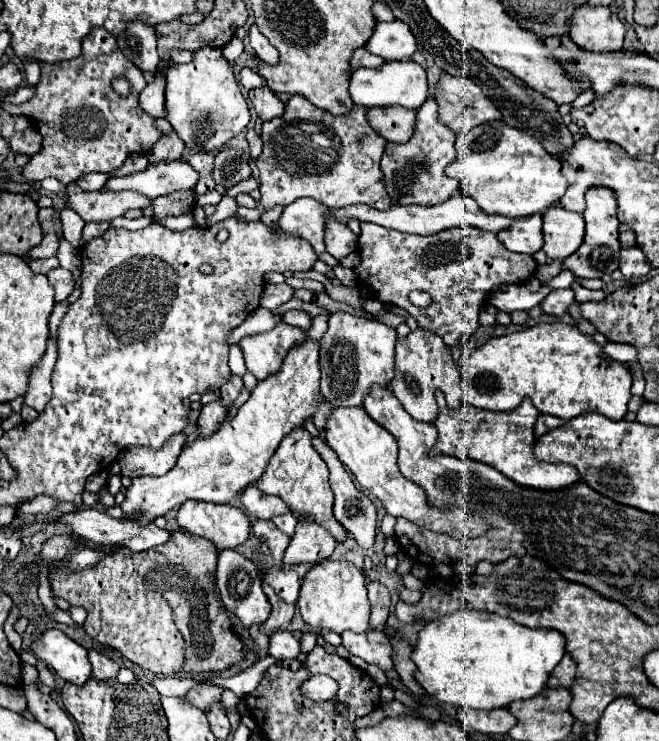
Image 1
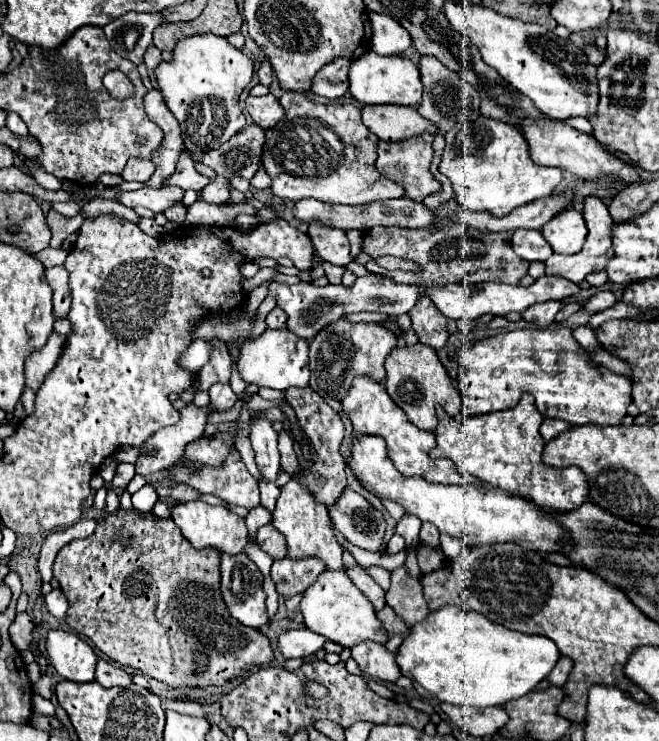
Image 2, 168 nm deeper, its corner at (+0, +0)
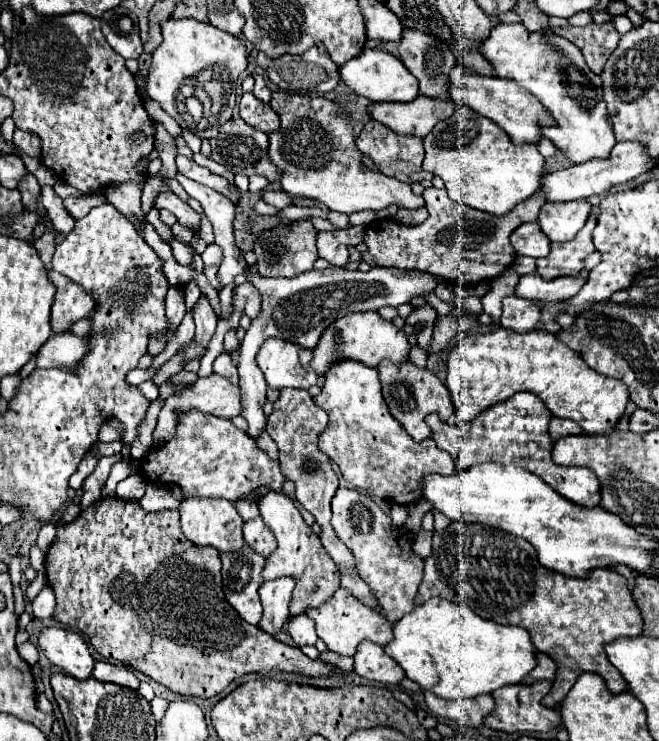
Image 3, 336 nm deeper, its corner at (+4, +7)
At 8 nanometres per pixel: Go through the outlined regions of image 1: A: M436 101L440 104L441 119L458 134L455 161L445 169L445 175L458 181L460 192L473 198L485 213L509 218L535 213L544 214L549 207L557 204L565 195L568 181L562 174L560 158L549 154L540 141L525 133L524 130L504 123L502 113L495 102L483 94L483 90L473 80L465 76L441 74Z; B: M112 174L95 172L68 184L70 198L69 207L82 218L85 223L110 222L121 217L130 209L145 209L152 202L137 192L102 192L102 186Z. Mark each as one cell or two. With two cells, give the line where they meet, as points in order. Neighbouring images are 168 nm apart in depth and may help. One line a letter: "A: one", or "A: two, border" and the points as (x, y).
A: two, border (501, 120), (482, 122), (458, 134)
B: two, border (76, 182), (82, 190), (99, 190)

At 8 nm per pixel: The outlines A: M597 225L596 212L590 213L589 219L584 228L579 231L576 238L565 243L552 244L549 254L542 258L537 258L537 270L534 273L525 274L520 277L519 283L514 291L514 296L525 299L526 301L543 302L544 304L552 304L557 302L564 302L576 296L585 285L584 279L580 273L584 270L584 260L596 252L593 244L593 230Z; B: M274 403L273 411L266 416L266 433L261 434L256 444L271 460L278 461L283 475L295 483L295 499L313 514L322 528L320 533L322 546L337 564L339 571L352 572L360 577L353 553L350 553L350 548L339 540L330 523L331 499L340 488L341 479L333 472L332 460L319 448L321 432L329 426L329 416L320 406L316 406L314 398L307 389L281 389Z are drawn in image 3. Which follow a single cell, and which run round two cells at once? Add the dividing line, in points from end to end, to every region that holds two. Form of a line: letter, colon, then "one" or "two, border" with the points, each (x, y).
A: two, border (536, 272), (546, 279), (552, 279), (561, 275), (579, 275)
B: two, border (266, 432), (277, 446), (278, 461)

